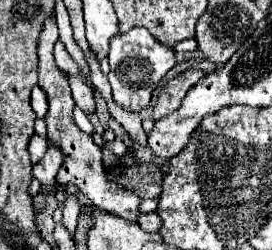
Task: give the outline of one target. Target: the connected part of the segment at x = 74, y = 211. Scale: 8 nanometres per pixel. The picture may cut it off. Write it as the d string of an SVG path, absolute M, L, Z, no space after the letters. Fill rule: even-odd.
M71 194L65 198L65 204L63 204L63 224L67 226L67 230L73 234L75 228L77 228L77 216L79 216L79 210L81 210L81 202L79 202L79 196L77 194Z

